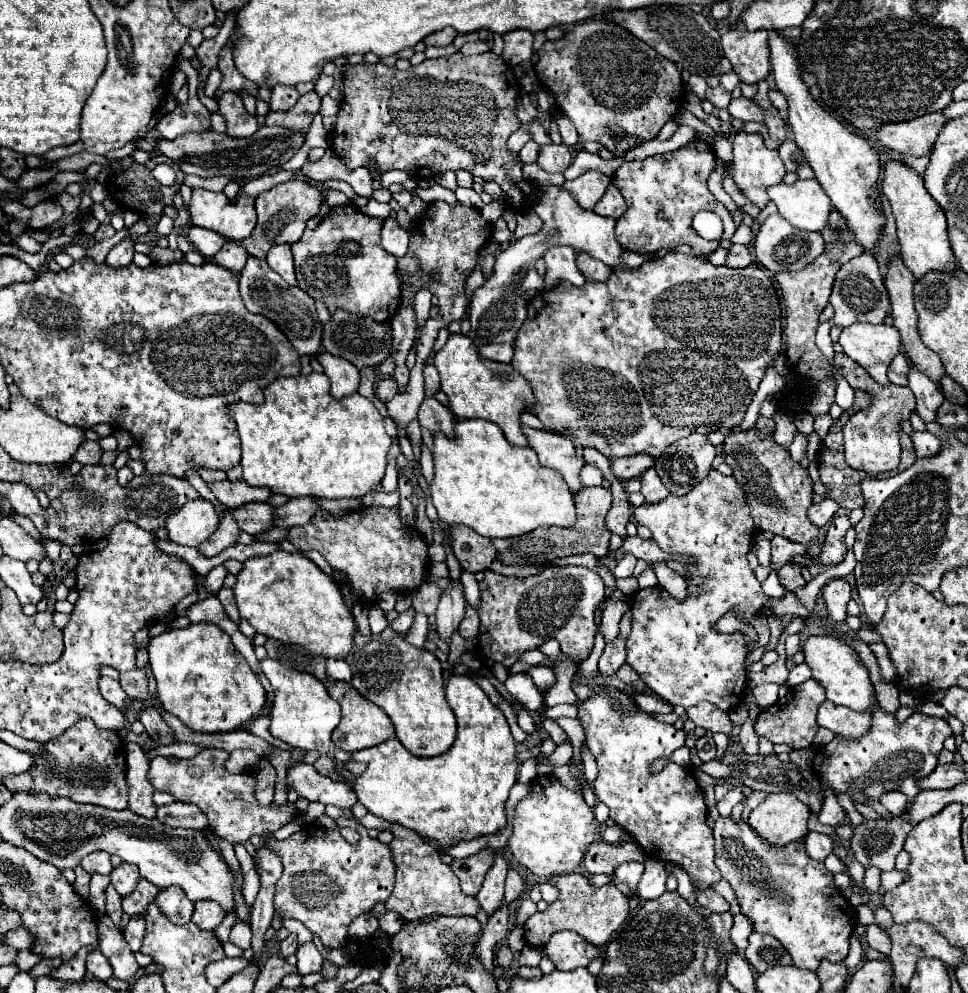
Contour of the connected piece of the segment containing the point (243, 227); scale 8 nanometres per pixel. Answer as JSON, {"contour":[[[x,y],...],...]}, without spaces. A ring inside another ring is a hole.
{"contour":[[[281,170],[279,174],[275,176],[261,176],[261,178],[255,178],[251,182],[247,182],[245,186],[241,186],[239,194],[235,198],[227,198],[223,192],[211,192],[211,190],[205,190],[205,188],[195,188],[193,190],[193,198],[191,198],[191,204],[189,204],[189,214],[191,214],[191,224],[193,226],[201,226],[201,228],[207,228],[207,230],[215,230],[219,232],[221,236],[225,236],[227,240],[241,240],[241,238],[247,238],[253,228],[255,228],[255,222],[257,222],[257,216],[255,216],[255,198],[267,190],[267,188],[273,188],[275,184],[279,182],[287,182],[295,176],[293,170]]]}

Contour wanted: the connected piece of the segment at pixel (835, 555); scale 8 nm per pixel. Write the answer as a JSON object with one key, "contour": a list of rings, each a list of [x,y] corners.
{"contour":[[[835,516],[833,526],[829,526],[829,536],[825,538],[825,544],[823,544],[823,550],[821,550],[821,558],[819,558],[821,564],[835,566],[835,564],[843,562],[845,552],[847,552],[845,532],[849,528],[851,528],[851,522],[849,522],[847,516]]]}

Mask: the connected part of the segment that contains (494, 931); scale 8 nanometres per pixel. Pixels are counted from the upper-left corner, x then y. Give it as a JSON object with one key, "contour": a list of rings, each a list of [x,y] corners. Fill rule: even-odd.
{"contour":[[[503,902],[489,918],[489,924],[483,928],[481,940],[477,944],[479,948],[479,958],[483,962],[483,966],[493,972],[493,956],[495,956],[495,948],[501,940],[505,940],[509,936],[509,910],[507,910],[507,902]]]}

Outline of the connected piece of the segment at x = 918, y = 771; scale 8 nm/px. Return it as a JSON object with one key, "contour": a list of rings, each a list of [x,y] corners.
{"contour":[[[877,710],[873,712],[871,728],[865,736],[857,740],[835,736],[827,746],[817,750],[813,766],[823,784],[829,784],[835,792],[849,794],[853,802],[863,802],[863,794],[877,800],[879,794],[887,790],[901,790],[913,798],[919,792],[919,788],[915,788],[915,780],[935,770],[937,754],[941,752],[947,736],[951,736],[951,728],[941,718],[915,712],[897,726],[895,714]]]}

